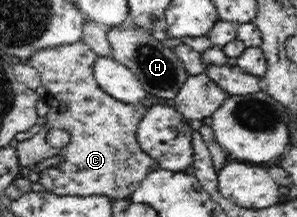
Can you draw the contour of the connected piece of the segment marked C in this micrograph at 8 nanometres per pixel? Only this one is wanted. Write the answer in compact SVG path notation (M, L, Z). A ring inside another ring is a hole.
M83 40L73 42L69 45L60 45L51 49L37 50L26 62L34 67L41 78L42 87L48 89L48 95L44 102L49 107L46 116L46 125L34 137L18 141L18 159L20 165L35 165L45 158L60 155L66 159L61 167L48 168L41 172L39 182L45 190L52 194L72 195L73 197L87 197L92 195L104 195L111 199L130 197L140 186L147 174L158 169L158 164L148 154L144 153L141 145L137 141L137 130L139 123L147 114L147 109L142 104L132 105L115 100L112 96L105 94L98 87L94 79L92 66L96 62L98 55ZM52 128L66 130L70 134L70 143L64 148L52 148L46 142L46 134Z

